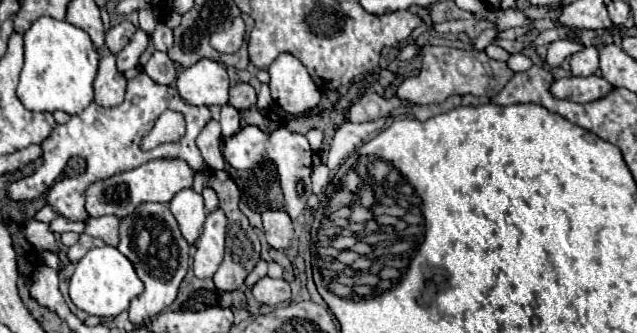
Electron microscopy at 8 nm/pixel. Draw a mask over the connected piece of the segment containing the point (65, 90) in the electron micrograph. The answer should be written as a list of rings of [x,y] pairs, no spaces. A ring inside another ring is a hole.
[[[41,16],[39,20],[35,20],[35,24],[31,24],[31,28],[23,34],[23,38],[25,38],[25,64],[17,86],[17,98],[21,100],[21,104],[33,112],[55,112],[55,110],[63,110],[67,114],[83,112],[93,102],[91,84],[95,80],[99,64],[99,54],[93,50],[89,34],[69,22],[59,22],[55,18]]]

